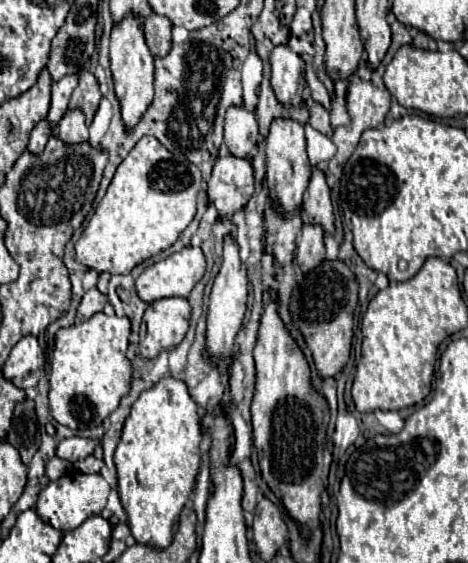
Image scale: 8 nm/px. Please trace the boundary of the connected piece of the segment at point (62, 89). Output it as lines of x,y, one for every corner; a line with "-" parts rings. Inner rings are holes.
66,74
66,78
60,78
58,82
54,82
52,86
52,104
50,104
50,112
48,118
50,122
58,124
62,114
68,110
68,102
72,96
72,90
78,84
78,74

